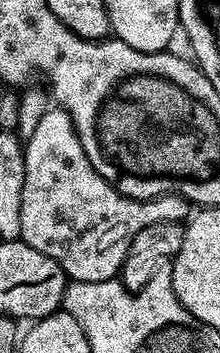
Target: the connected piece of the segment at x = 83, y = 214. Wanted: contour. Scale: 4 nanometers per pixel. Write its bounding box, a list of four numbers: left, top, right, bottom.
[20,109,191,282]

